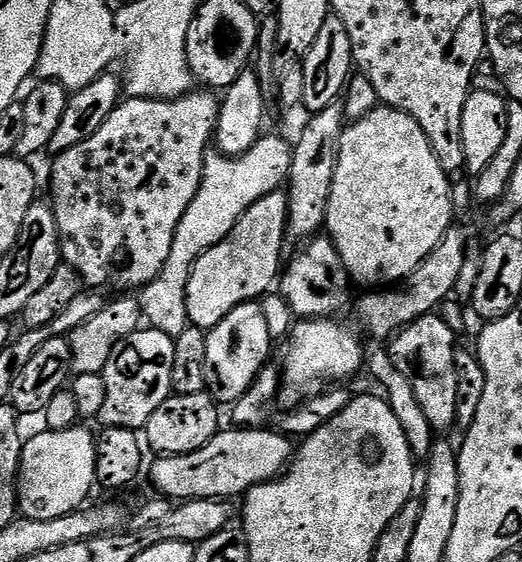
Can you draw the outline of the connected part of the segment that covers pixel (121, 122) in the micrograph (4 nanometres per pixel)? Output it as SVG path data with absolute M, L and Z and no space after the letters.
M189 92L183 94L181 98L128 98L121 101L119 106L114 108L114 112L110 112L110 116L106 116L106 124L102 124L102 128L98 128L98 132L94 132L94 136L90 136L90 140L86 140L82 144L74 144L74 148L70 148L66 152L55 155L52 166L52 198L50 197L50 205L52 210L56 213L56 223L58 224L58 232L60 233L60 253L63 261L79 272L83 285L88 288L104 288L100 286L113 286L114 289L120 290L116 292L132 292L137 288L143 288L148 283L154 281L158 276L158 272L162 272L162 268L166 264L166 256L170 256L170 244L174 244L174 236L178 224L182 220L182 216L186 212L186 208L190 208L190 204L194 200L194 196L198 192L200 182L204 178L204 158L210 153L210 143L213 141L216 133L216 121L218 120L218 112L220 111L220 103L217 95L212 95L212 92L200 92L204 94L196 94L197 92Z

